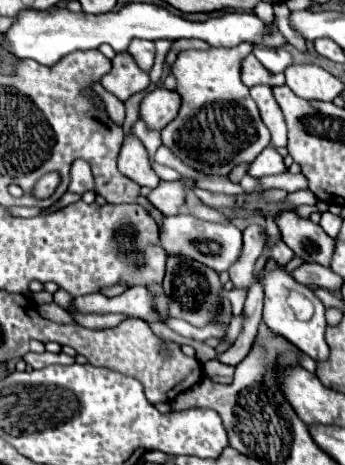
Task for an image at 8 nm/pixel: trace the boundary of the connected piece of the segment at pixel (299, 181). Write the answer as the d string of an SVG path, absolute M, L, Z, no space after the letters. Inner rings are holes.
M284 172L284 174L278 174L278 176L268 176L268 178L262 178L260 180L260 188L258 190L268 190L268 188L284 188L286 192L296 192L300 188L306 188L308 186L308 180L306 176L300 172L300 174L290 174L290 172Z

